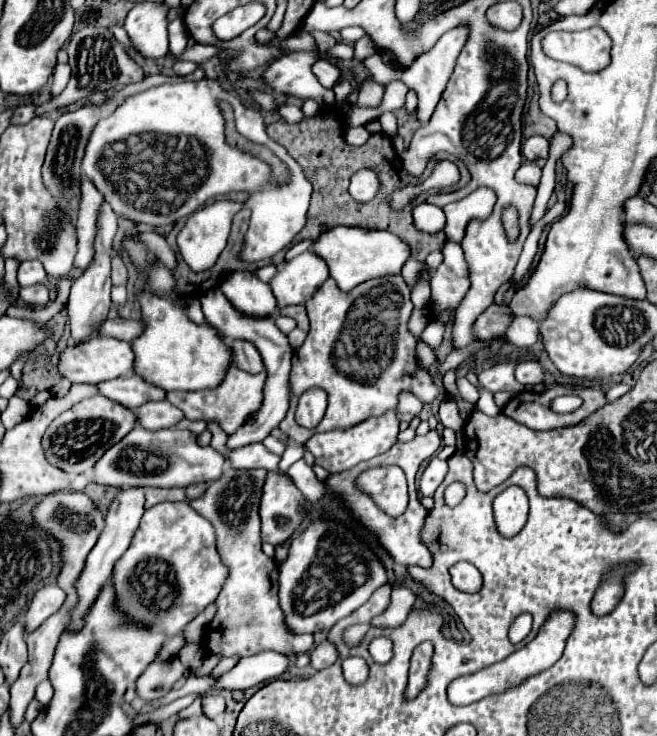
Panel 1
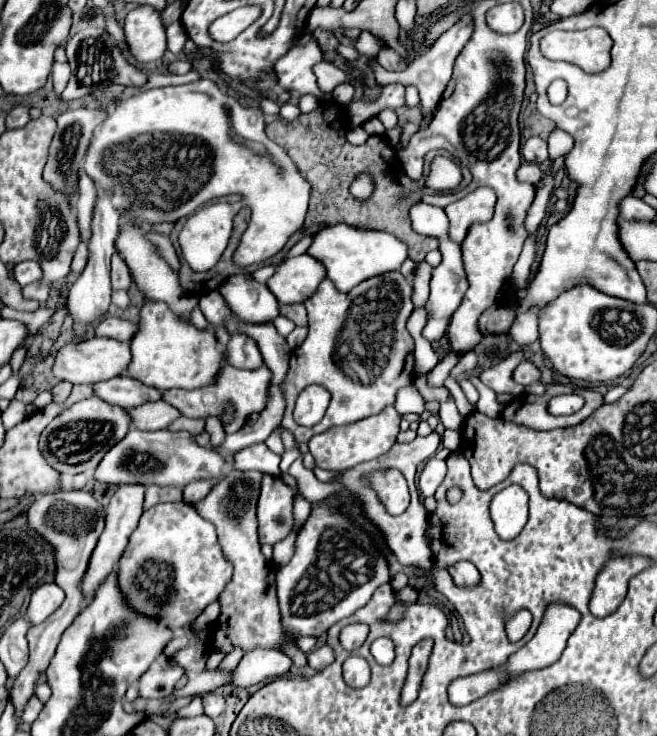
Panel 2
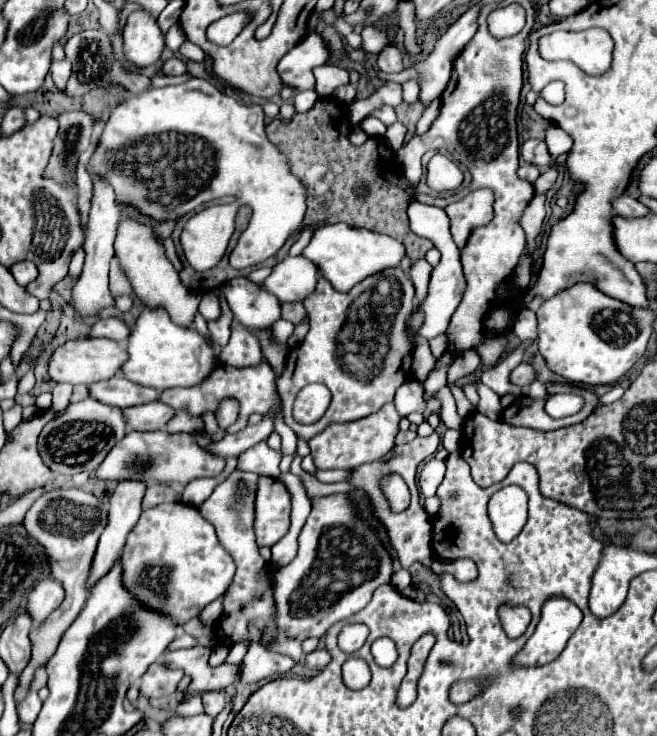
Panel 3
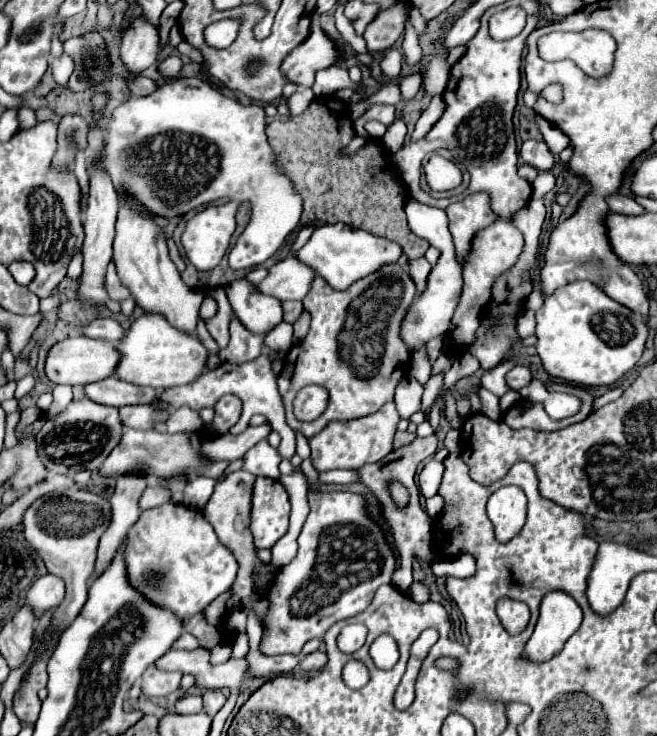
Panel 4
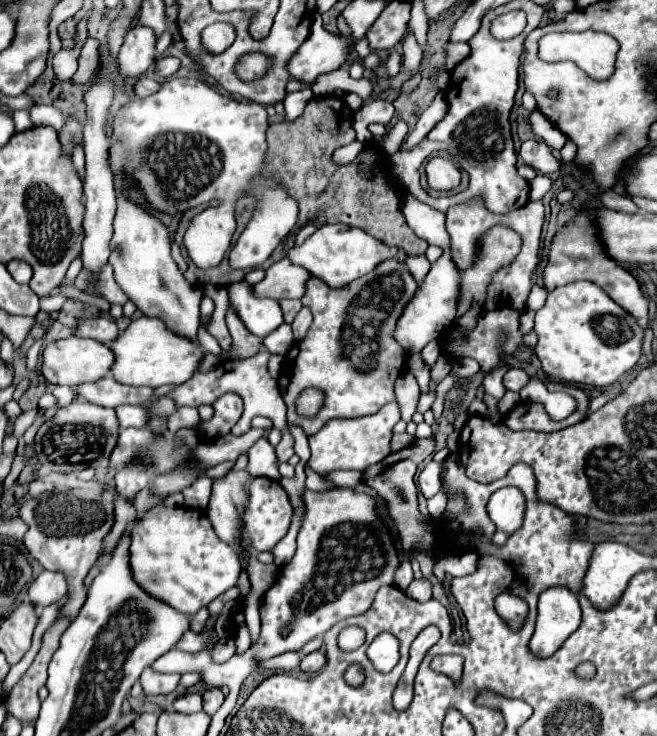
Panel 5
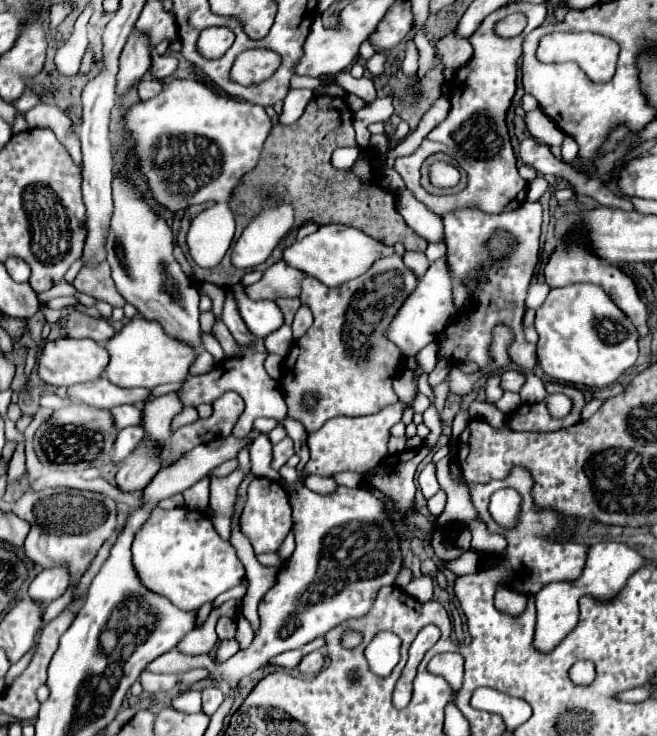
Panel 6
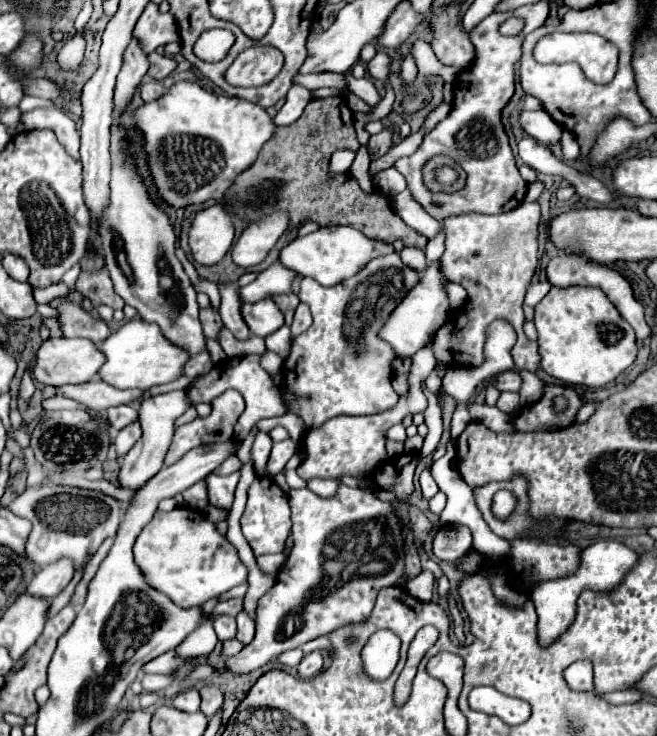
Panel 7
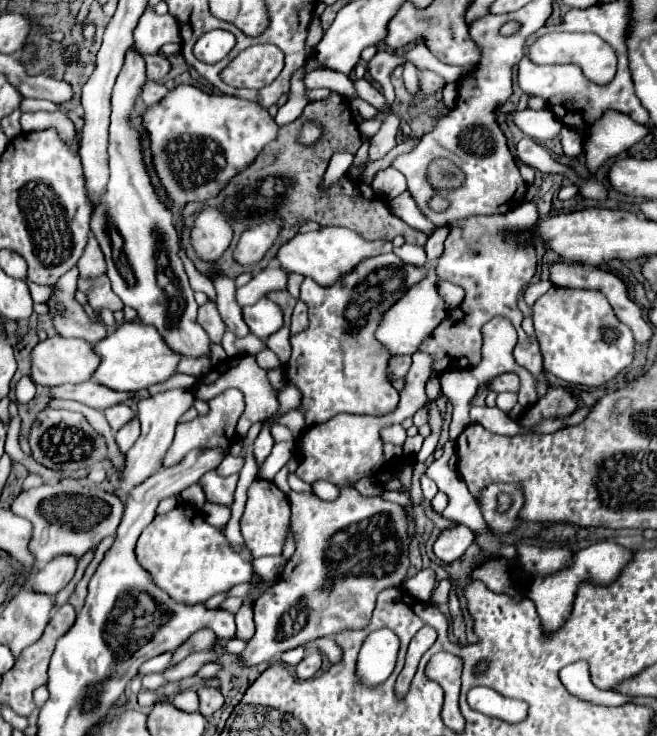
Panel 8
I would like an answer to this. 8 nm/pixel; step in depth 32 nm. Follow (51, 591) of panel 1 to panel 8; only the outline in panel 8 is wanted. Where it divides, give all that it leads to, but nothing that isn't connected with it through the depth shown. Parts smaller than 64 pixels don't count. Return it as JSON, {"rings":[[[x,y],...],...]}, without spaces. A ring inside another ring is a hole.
{"rings":[[[56,556],[56,560],[50,560],[32,580],[32,590],[56,594],[60,592],[76,572],[78,560],[72,560],[72,556]]]}

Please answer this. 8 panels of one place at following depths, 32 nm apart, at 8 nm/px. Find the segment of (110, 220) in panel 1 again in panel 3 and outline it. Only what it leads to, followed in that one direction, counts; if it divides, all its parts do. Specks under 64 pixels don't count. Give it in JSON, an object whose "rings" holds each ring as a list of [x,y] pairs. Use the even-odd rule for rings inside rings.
{"rings":[[[92,176],[92,184],[94,184],[94,192],[92,192],[90,212],[86,222],[86,240],[84,240],[86,260],[84,260],[84,270],[72,290],[72,304],[82,316],[92,316],[98,314],[102,308],[113,306],[113,298],[108,290],[108,264],[114,256],[112,244],[116,238],[116,224],[120,218],[120,208],[116,204],[116,194],[112,186],[102,176]]]}

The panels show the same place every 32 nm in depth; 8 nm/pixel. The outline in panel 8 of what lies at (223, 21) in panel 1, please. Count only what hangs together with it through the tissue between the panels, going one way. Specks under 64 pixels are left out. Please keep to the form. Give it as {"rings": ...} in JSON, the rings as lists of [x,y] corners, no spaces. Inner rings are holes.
{"rings":[[[212,30],[212,32],[206,32],[194,46],[194,56],[200,60],[200,62],[206,62],[206,64],[216,64],[220,62],[222,58],[228,56],[228,52],[234,48],[236,44],[236,38],[231,32],[226,30]]]}

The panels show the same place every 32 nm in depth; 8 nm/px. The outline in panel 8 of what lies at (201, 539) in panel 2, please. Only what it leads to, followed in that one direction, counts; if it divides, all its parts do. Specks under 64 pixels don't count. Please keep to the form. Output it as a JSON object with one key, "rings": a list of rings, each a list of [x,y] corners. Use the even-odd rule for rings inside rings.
{"rings":[[[186,502],[156,516],[152,524],[144,528],[136,544],[136,558],[162,590],[186,604],[206,602],[210,596],[230,590],[234,584],[250,582],[254,574],[252,564],[230,550],[224,534],[212,528],[196,506]]]}

